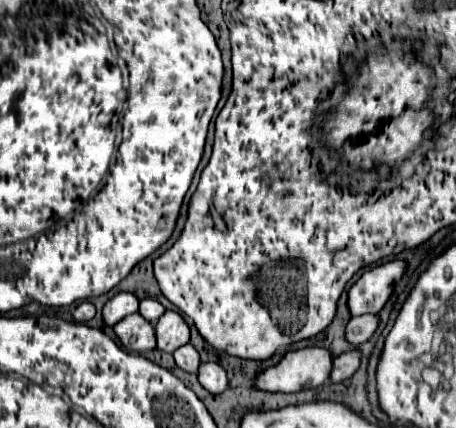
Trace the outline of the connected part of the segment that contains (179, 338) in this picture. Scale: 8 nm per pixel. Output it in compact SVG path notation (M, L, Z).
M166 310L156 324L156 342L162 352L176 352L176 348L190 342L190 328L186 320L172 310Z

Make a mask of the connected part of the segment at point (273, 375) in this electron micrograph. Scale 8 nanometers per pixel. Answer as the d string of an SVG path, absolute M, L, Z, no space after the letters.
M324 348L288 350L276 366L258 372L252 386L264 392L292 394L308 388L318 388L328 380L332 370L332 356Z

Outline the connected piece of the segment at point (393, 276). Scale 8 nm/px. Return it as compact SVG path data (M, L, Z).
M394 260L366 270L348 290L350 316L378 314L392 294L392 284L402 278L406 262Z

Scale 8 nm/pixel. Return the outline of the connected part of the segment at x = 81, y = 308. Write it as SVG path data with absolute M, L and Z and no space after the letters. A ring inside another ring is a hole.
M82 302L74 308L74 320L76 322L88 322L94 318L94 306L90 302Z

